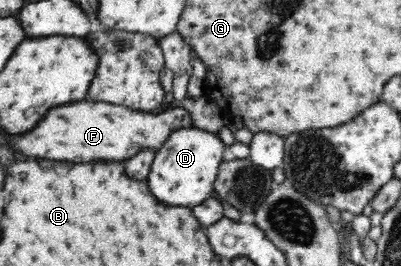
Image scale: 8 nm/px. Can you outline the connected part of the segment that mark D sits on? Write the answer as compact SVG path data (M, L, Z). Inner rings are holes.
M195 127L181 129L181 132L175 132L171 136L171 140L154 154L155 160L152 162L151 172L147 176L149 192L153 196L157 196L157 200L165 206L195 208L205 202L210 197L210 193L214 191L218 168L227 157L227 147L219 137Z

